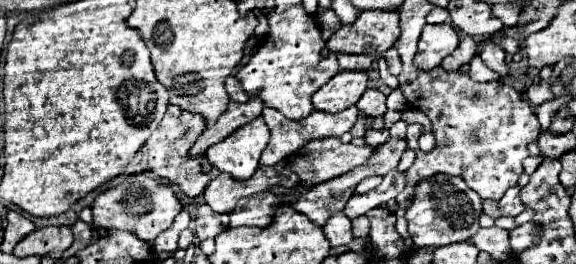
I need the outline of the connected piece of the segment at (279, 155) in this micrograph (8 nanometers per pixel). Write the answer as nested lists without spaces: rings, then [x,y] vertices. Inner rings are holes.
[[[356,106],[352,108],[346,108],[344,112],[340,114],[326,114],[326,112],[314,112],[310,114],[308,118],[300,120],[300,122],[294,122],[294,120],[288,120],[286,116],[282,116],[278,110],[272,110],[272,108],[264,108],[262,112],[262,118],[266,120],[268,128],[270,128],[270,142],[266,146],[266,150],[262,152],[262,158],[260,158],[260,166],[276,166],[280,160],[284,160],[286,156],[294,154],[296,150],[300,150],[306,142],[310,140],[318,140],[318,138],[330,138],[330,136],[342,136],[344,132],[348,132],[356,118],[358,118],[358,110]]]

